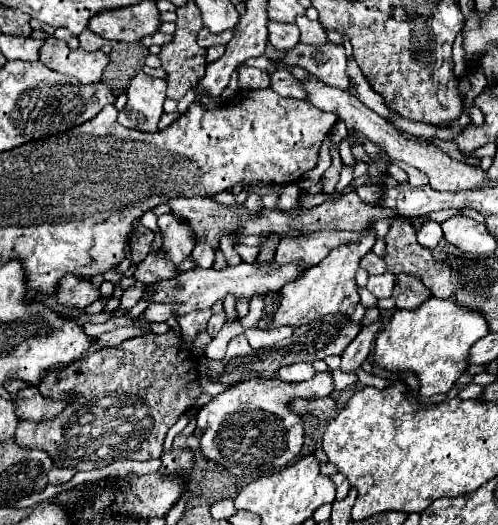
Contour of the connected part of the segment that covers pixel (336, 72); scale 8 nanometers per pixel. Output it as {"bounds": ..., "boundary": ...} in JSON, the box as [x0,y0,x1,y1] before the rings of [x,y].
{"bounds":[282,43,348,91],"boundary":[[[298,43],[294,51],[286,51],[282,63],[286,67],[304,67],[314,77],[322,79],[324,83],[330,83],[332,87],[338,87],[342,91],[348,89],[348,77],[346,77],[346,55],[344,47],[336,43],[324,43],[324,45],[304,45]]]}

